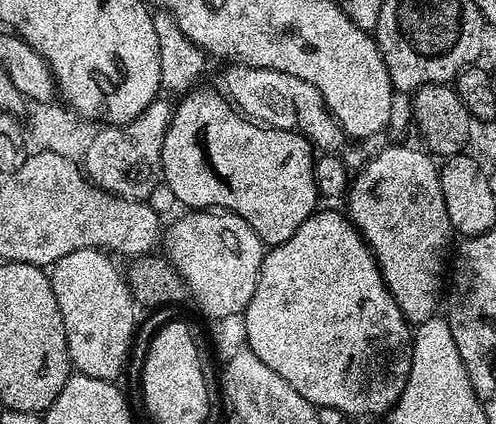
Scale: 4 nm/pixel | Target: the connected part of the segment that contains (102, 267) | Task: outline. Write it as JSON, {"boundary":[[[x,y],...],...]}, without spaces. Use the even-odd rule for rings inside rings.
{"boundary":[[[99,248],[75,250],[53,264],[50,268],[54,298],[58,298],[58,310],[62,310],[62,322],[66,326],[68,356],[73,369],[81,376],[102,378],[115,381],[116,375],[124,368],[128,360],[128,351],[132,348],[132,335],[136,332],[136,308],[132,292],[123,271],[116,269],[116,264],[109,253]]]}

